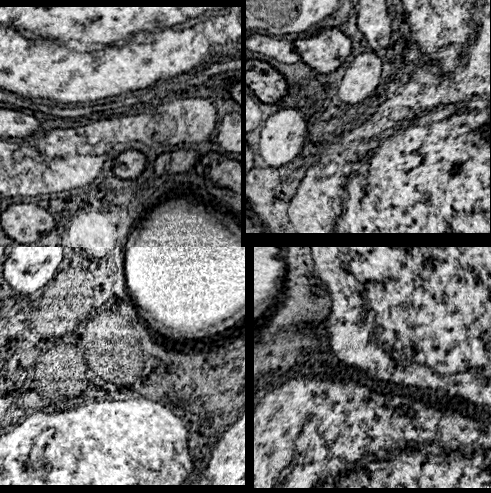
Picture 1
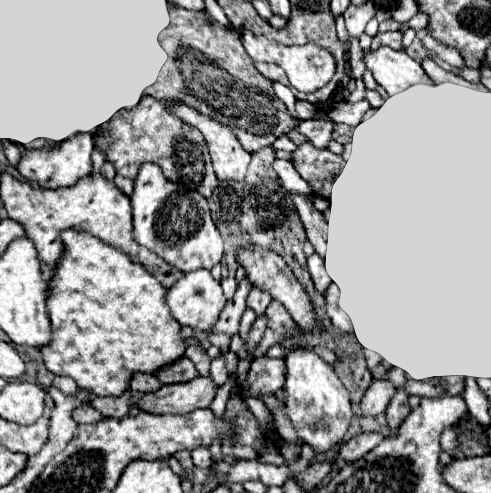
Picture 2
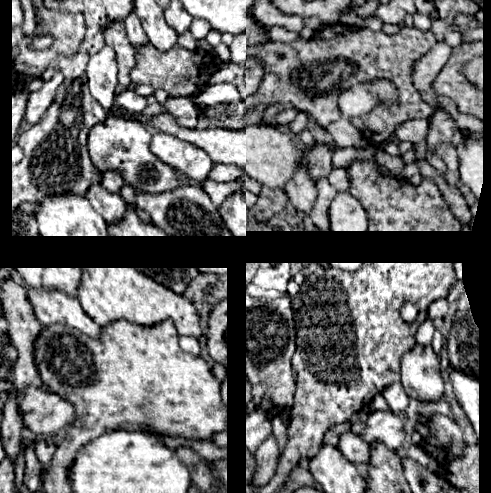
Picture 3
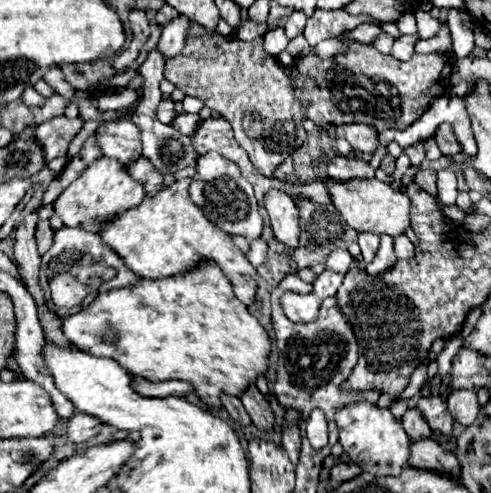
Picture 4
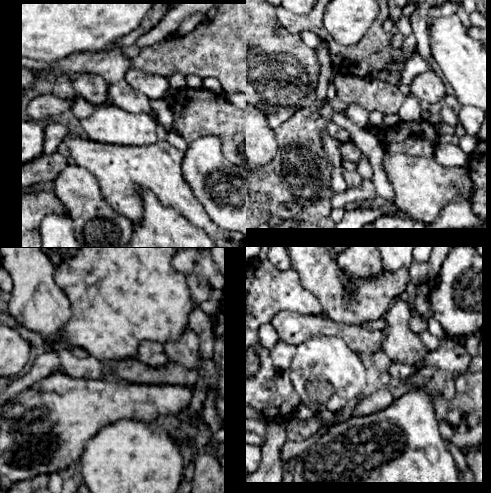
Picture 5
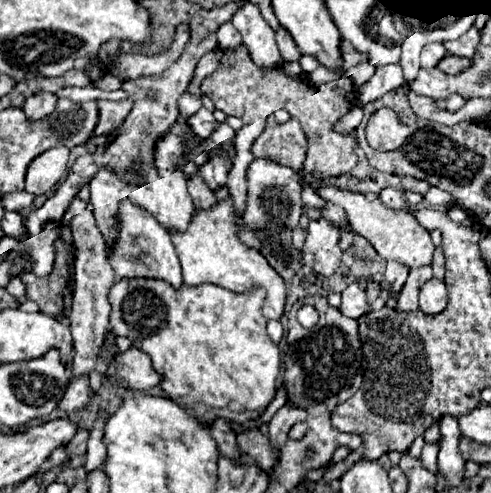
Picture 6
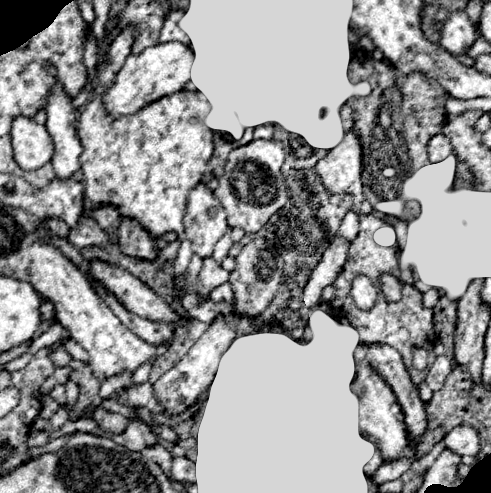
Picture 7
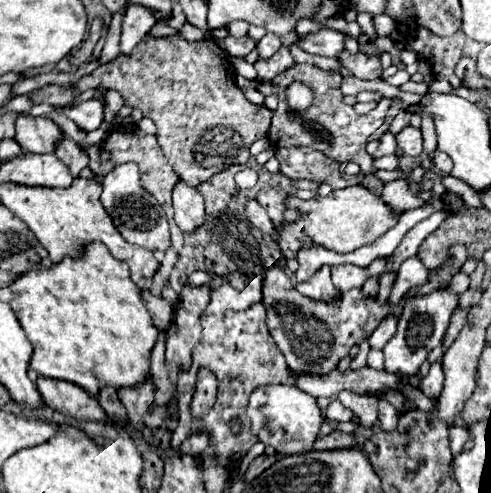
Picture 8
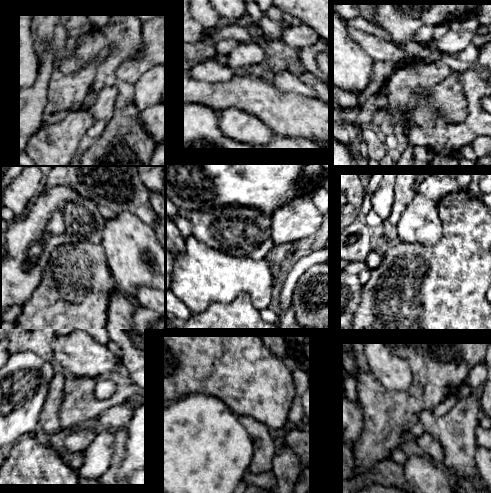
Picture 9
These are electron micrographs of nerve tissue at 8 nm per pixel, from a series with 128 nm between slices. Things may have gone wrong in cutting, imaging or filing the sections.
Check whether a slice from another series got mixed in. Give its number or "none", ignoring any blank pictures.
1

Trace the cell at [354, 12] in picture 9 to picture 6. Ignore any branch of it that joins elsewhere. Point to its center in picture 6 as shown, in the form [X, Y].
[452, 65]

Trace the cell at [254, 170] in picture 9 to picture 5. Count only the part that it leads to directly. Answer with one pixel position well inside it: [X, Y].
[91, 87]

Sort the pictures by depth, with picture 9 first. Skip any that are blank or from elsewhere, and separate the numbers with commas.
9, 3, 6, 4, 8, 5, 2, 7

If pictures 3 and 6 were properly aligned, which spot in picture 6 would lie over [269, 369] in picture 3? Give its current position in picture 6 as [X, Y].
[332, 390]

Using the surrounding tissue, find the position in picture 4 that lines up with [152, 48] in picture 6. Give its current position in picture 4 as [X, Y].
[98, 52]

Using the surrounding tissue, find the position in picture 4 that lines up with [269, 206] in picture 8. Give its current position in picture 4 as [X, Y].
[346, 184]

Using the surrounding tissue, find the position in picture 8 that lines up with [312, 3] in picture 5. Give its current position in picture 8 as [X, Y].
[270, 72]

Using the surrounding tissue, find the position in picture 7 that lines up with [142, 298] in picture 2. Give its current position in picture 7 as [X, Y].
[183, 190]

